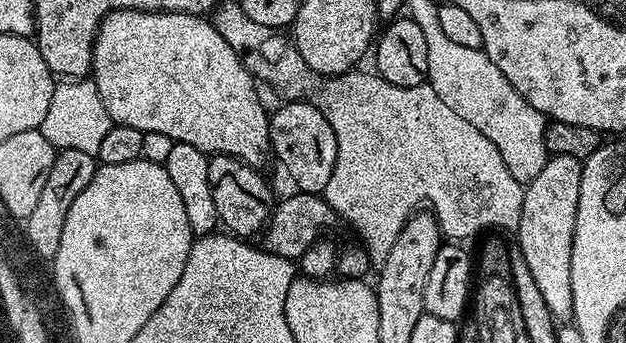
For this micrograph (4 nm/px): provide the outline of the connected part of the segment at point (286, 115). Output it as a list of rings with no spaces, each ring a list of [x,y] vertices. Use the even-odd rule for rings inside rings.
[[[284,101],[281,109],[272,109],[268,119],[268,143],[271,152],[280,160],[290,180],[301,193],[323,194],[326,183],[334,171],[338,159],[338,139],[334,127],[308,101]]]

